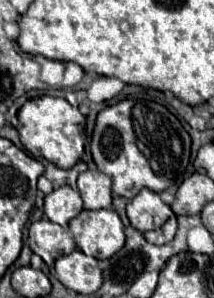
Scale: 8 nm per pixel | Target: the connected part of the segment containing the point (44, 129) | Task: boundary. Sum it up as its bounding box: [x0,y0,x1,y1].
[18,97,86,167]

